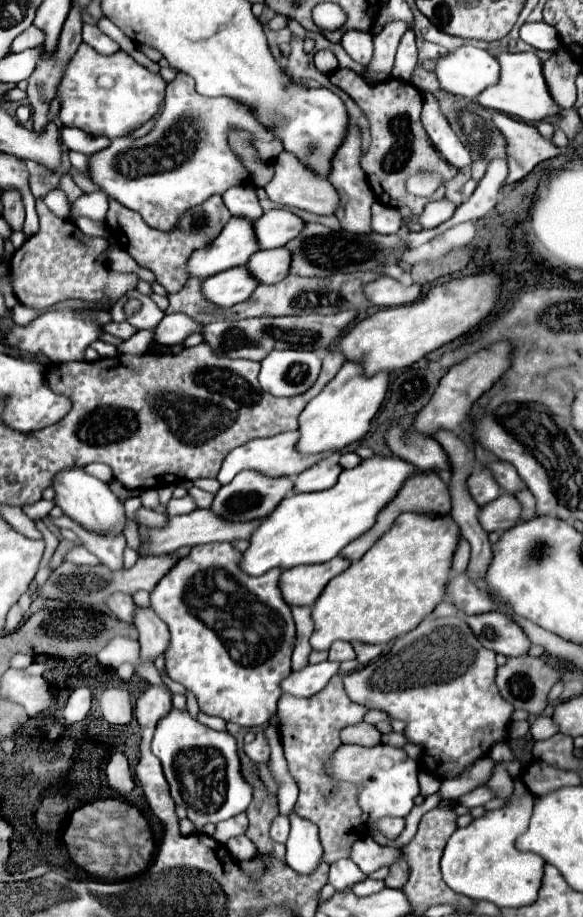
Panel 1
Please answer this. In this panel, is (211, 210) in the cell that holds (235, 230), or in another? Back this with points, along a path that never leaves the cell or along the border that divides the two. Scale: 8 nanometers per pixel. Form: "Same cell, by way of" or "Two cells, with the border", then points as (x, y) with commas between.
Two cells, with the border (188, 279), (185, 266), (191, 254), (195, 250), (205, 248), (205, 246), (211, 244), (232, 217)

